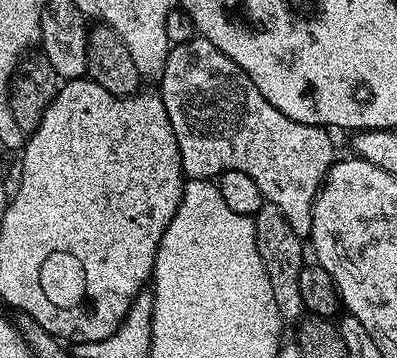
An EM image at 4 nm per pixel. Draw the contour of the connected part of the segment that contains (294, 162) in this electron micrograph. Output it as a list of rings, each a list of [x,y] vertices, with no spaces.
[[[194,37],[180,46],[179,43],[172,45],[161,75],[161,97],[173,124],[173,136],[177,136],[184,175],[188,179],[215,180],[225,170],[240,170],[245,176],[253,176],[264,199],[281,208],[281,216],[289,220],[289,228],[293,228],[299,238],[306,239],[311,232],[315,197],[327,179],[329,168],[337,161],[334,140],[322,126],[297,124],[297,120],[289,120],[289,116],[277,112],[277,108],[261,96],[257,84],[253,84],[249,75],[233,64],[229,56],[222,54],[208,38]]]

